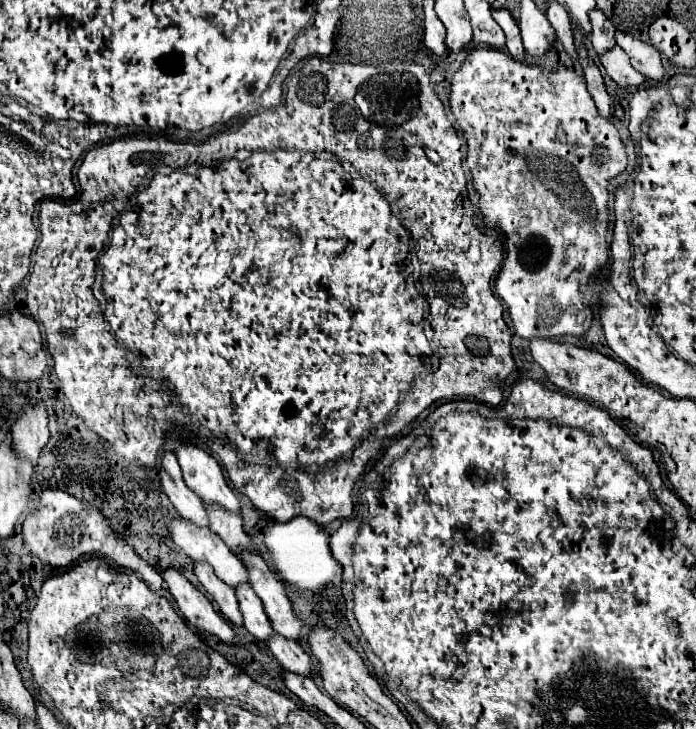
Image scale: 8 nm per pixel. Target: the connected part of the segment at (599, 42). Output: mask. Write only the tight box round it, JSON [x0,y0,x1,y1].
[588,8,616,54]

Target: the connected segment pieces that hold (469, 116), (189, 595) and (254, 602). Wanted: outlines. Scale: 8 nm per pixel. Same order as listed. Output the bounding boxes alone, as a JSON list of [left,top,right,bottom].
[[444,48,626,338],[162,568,240,646],[236,584,274,642]]

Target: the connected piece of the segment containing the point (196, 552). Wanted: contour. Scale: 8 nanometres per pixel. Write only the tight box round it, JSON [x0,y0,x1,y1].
[168,516,248,588]

